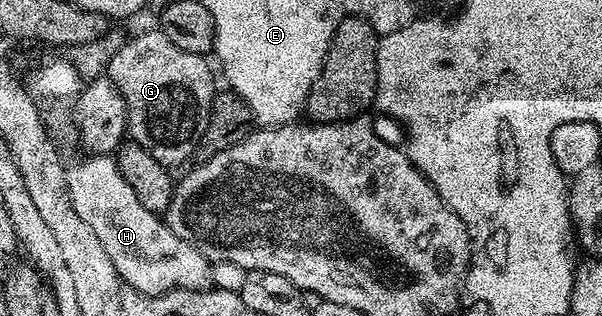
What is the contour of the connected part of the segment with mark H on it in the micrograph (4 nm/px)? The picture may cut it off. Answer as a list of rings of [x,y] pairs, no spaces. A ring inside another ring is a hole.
[[[88,154],[85,157],[85,160],[80,160],[77,164],[67,165],[70,202],[74,202],[78,218],[82,218],[82,222],[86,222],[86,226],[90,226],[90,230],[98,237],[98,242],[102,242],[103,248],[106,249],[107,263],[118,270],[123,283],[135,292],[147,296],[166,294],[175,288],[206,290],[213,287],[213,261],[202,255],[190,242],[178,238],[178,234],[174,234],[174,230],[170,230],[170,226],[157,213],[146,210],[146,206],[138,202],[138,194],[134,194],[130,182],[122,178],[115,159],[111,155]]]

